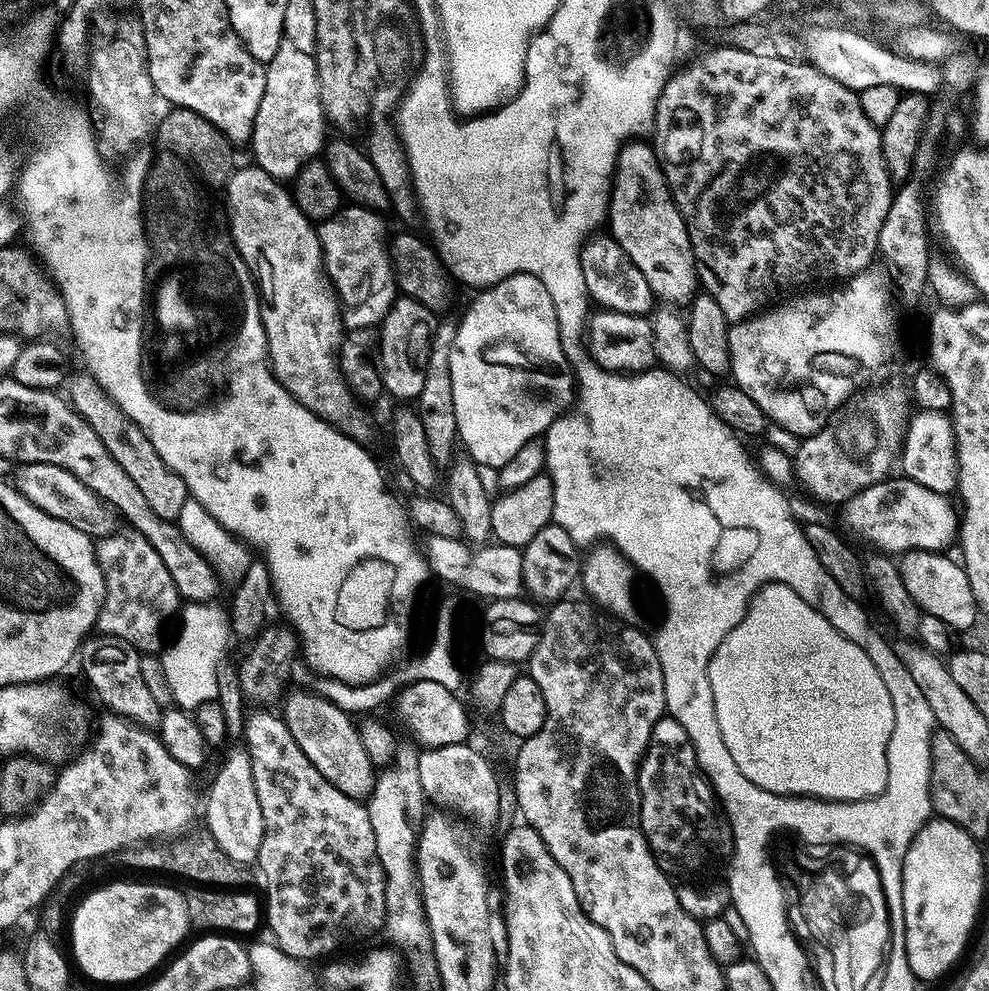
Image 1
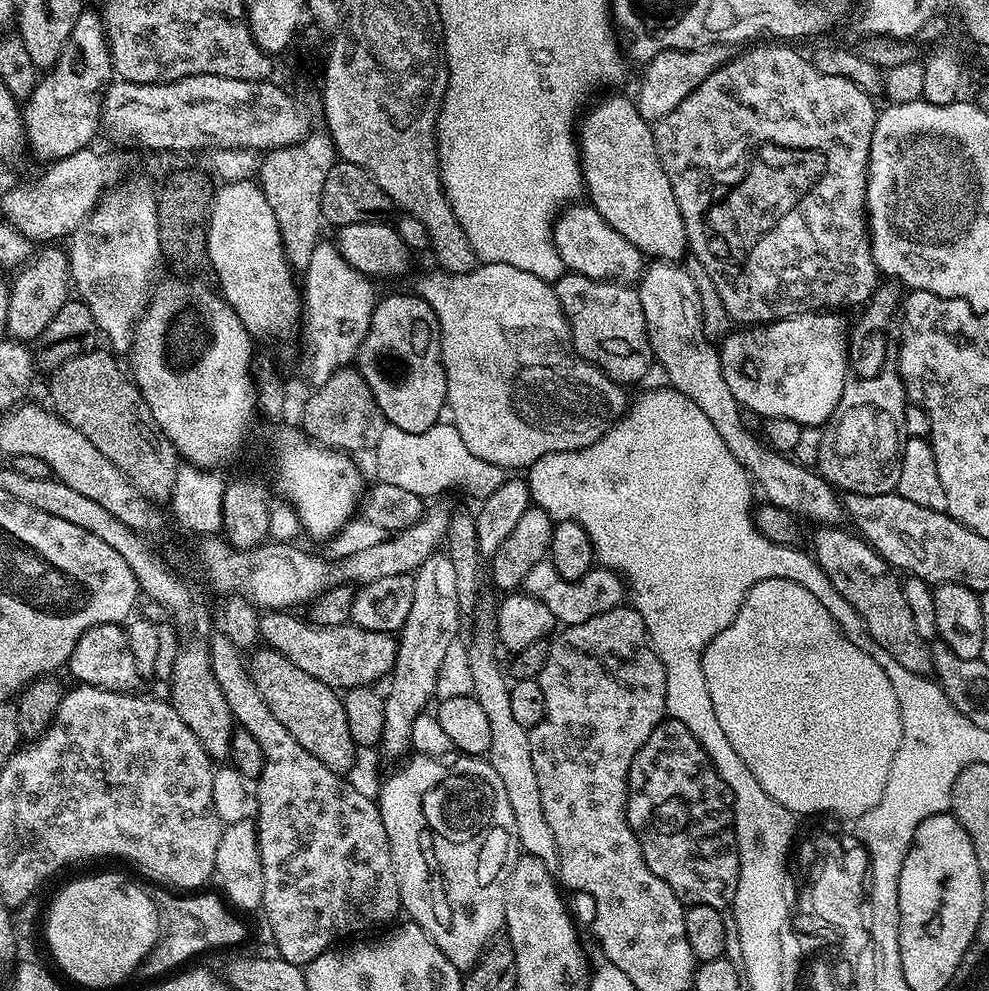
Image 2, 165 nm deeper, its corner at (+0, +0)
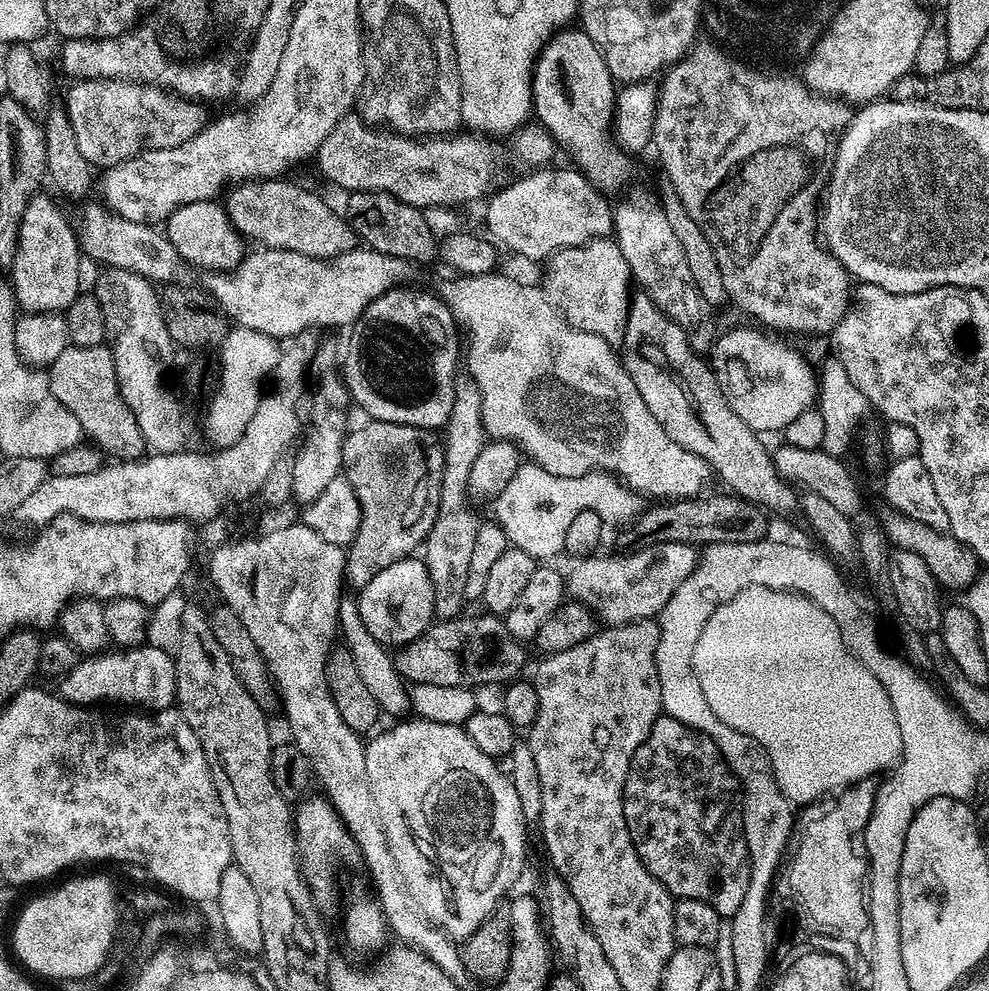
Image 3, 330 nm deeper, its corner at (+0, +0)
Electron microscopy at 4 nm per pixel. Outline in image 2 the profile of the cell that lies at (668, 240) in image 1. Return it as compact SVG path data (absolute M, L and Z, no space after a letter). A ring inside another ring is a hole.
M612 96L601 104L593 103L579 121L580 169L584 172L586 196L598 214L626 242L634 242L645 257L676 262L688 252L682 210L678 210L678 198L674 198L670 178L662 170L653 125L628 100Z

